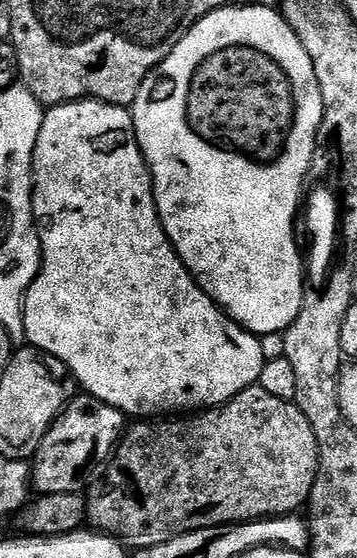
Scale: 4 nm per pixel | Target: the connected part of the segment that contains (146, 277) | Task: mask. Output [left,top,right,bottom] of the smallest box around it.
[23,98,265,420]

